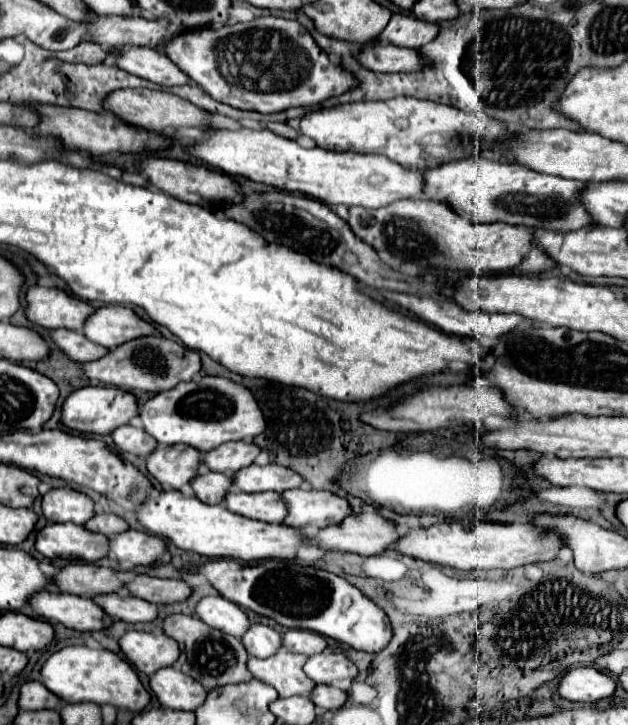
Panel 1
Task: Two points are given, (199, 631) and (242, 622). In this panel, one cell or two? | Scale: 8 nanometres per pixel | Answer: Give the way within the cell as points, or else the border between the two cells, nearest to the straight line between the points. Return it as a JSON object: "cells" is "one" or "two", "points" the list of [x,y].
{"cells":"two","points":[[193,614],[197,615],[203,622],[206,622],[207,626],[212,626],[217,630],[222,630],[225,634],[241,639]]}

